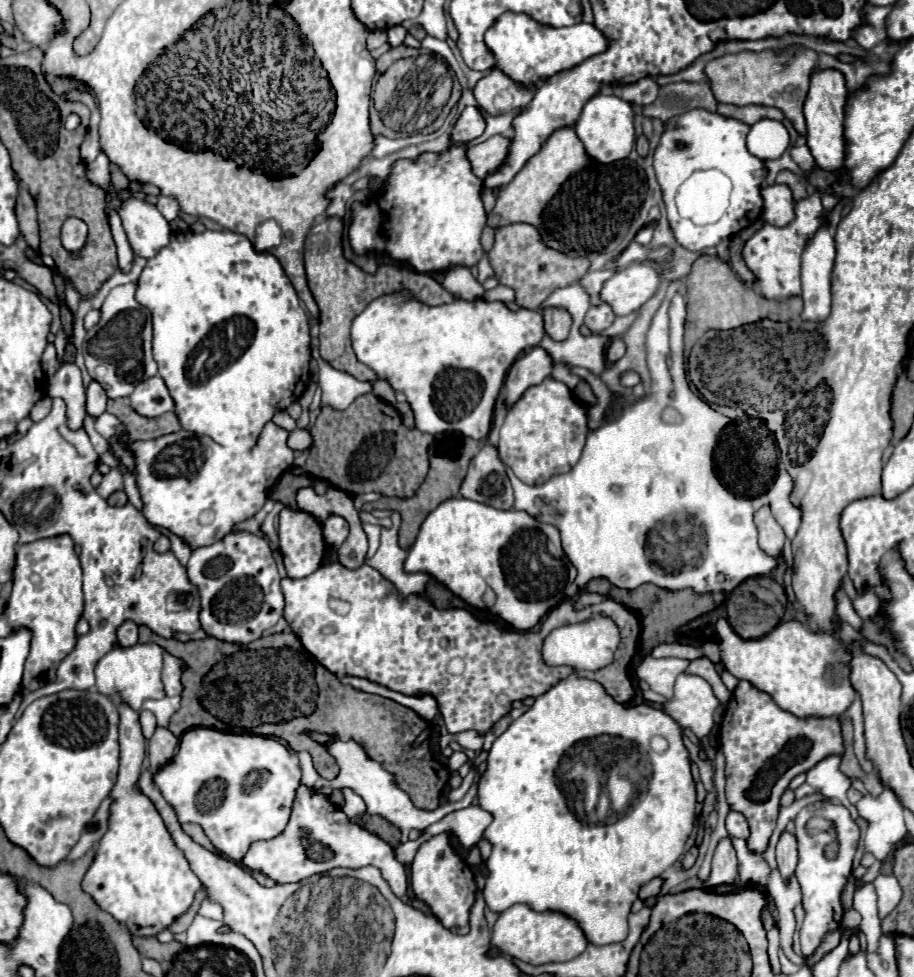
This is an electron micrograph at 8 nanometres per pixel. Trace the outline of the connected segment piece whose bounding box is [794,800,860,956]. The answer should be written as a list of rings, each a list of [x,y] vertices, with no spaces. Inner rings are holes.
[[[820,800],[820,802],[814,802],[806,808],[802,808],[794,820],[794,826],[796,826],[794,836],[798,840],[798,854],[800,854],[796,878],[798,878],[800,888],[802,888],[802,906],[806,910],[806,918],[804,918],[802,930],[800,930],[800,944],[802,944],[804,956],[810,956],[828,932],[840,928],[842,914],[844,914],[840,894],[842,894],[842,890],[848,882],[848,876],[852,872],[852,862],[854,862],[856,848],[858,848],[858,840],[860,840],[860,830],[858,830],[858,824],[850,818],[850,812],[842,804],[834,804],[828,800]],[[812,816],[824,816],[824,818],[832,820],[836,834],[812,834],[812,832],[808,832],[806,822]],[[830,842],[838,842],[838,854],[834,858],[826,856],[826,846]]]

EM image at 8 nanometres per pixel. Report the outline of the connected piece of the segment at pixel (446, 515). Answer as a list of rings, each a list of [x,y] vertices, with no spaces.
[[[462,496],[444,500],[436,510],[428,514],[428,518],[420,526],[416,542],[408,550],[404,570],[432,574],[462,600],[466,600],[474,608],[496,614],[516,630],[534,628],[546,612],[550,612],[564,600],[570,600],[580,590],[574,584],[576,568],[562,550],[560,532],[556,526],[544,524],[522,510],[498,510]]]

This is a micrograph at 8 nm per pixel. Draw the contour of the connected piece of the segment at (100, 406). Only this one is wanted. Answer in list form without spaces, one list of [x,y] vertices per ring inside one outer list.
[[[92,380],[86,388],[86,412],[94,418],[100,416],[102,412],[106,412],[106,400],[108,400],[108,396],[106,396],[104,388],[96,380]]]

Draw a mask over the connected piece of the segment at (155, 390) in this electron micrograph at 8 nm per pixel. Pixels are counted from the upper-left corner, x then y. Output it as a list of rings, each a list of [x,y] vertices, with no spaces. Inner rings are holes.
[[[152,376],[152,378],[140,382],[128,400],[136,412],[140,412],[142,416],[148,416],[148,418],[174,410],[174,402],[160,376]]]

